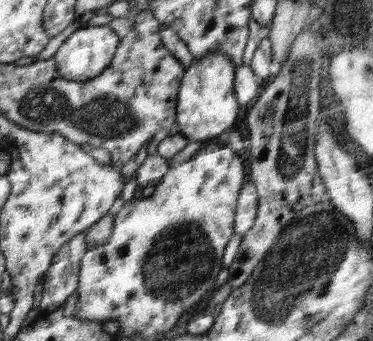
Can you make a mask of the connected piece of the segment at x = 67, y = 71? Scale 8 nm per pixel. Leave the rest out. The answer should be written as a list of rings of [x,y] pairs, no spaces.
[[[108,25],[83,26],[77,29],[63,42],[52,58],[57,63],[58,74],[66,80],[79,83],[99,77],[105,72],[107,66],[110,66],[109,60],[114,61],[113,54],[115,54],[115,50],[118,50],[119,38]]]

